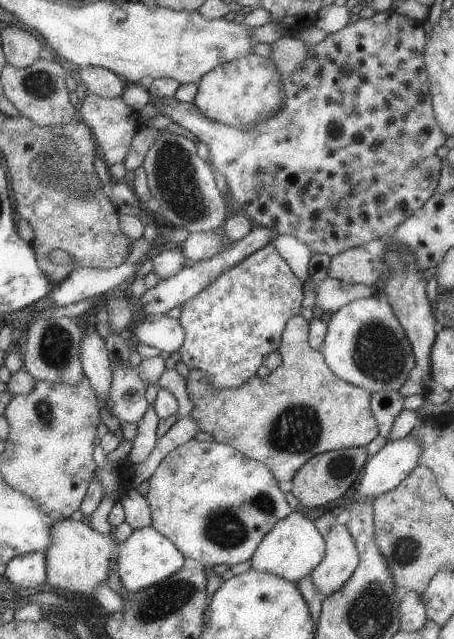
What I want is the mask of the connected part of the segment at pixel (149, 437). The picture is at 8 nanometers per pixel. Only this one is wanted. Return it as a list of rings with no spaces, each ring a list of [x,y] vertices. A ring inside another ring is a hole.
[[[154,403],[149,404],[149,409],[145,411],[145,415],[138,421],[133,449],[131,449],[131,453],[127,457],[130,463],[141,463],[151,455],[151,451],[157,445],[157,425],[159,425],[159,420]]]

